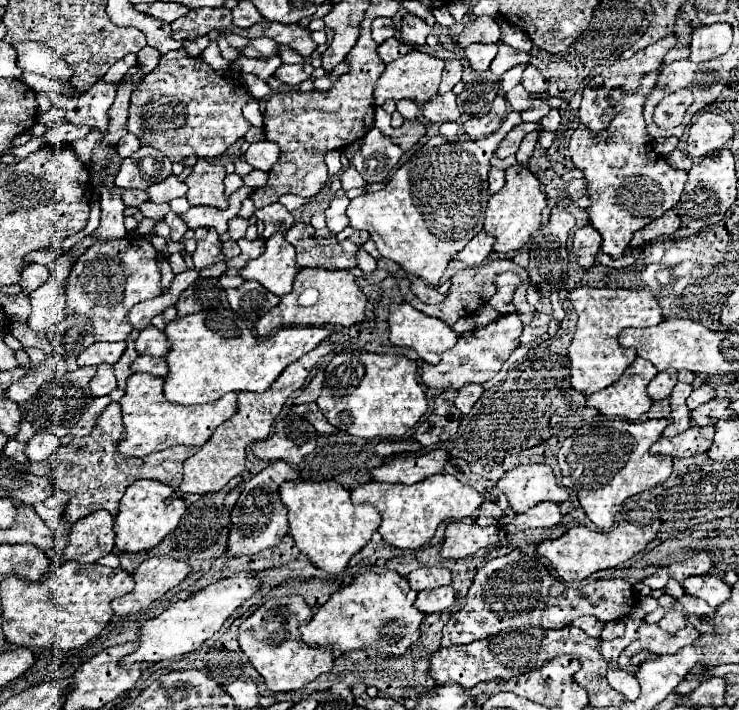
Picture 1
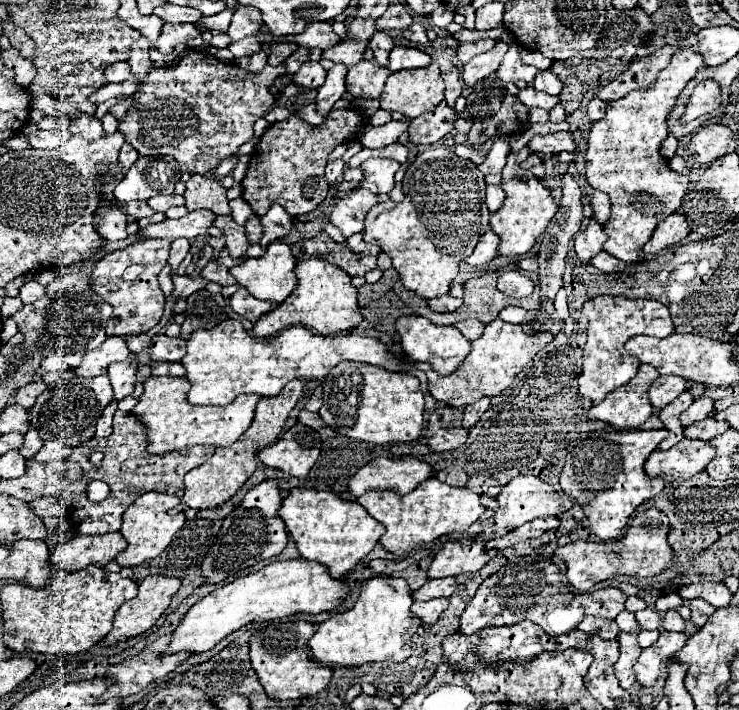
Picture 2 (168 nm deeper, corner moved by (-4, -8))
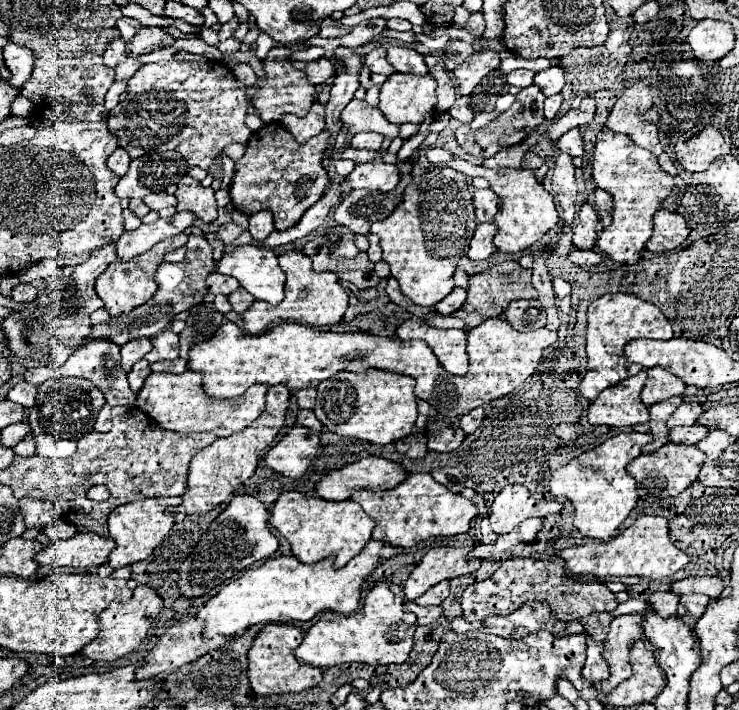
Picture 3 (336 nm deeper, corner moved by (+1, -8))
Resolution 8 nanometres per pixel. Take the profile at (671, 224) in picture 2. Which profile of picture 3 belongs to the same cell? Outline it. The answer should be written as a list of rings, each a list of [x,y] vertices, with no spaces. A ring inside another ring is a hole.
[[[660,208],[654,214],[654,234],[646,242],[646,248],[650,252],[668,252],[668,250],[682,246],[686,242],[688,234],[690,234],[690,230],[678,212]]]

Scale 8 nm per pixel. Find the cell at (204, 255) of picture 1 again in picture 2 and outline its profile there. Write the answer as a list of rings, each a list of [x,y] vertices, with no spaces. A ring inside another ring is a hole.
[[[213,258],[213,260],[207,262],[207,266],[205,266],[203,272],[201,272],[201,278],[211,280],[211,282],[217,282],[217,284],[221,284],[221,286],[237,284],[237,280],[229,274],[229,270],[227,270],[225,266],[221,266],[221,264],[217,262],[217,258]]]

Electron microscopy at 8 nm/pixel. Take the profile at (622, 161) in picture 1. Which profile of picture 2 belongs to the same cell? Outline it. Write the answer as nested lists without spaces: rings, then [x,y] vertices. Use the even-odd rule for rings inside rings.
[[[685,48],[675,52],[669,66],[659,72],[649,88],[633,90],[619,100],[607,102],[605,118],[595,122],[589,132],[585,152],[587,182],[611,198],[611,216],[603,224],[607,234],[603,250],[623,262],[637,262],[643,244],[651,238],[655,226],[669,214],[677,212],[683,196],[689,192],[689,176],[673,172],[667,160],[659,154],[659,148],[669,136],[665,120],[675,98],[701,66],[703,56],[699,52]]]

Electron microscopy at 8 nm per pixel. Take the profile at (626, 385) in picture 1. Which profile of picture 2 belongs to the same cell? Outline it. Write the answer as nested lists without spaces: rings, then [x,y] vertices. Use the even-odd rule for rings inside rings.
[[[641,364],[631,382],[613,390],[599,404],[593,404],[587,416],[591,420],[603,420],[615,428],[639,428],[653,414],[647,392],[655,378],[657,370],[649,364]]]

